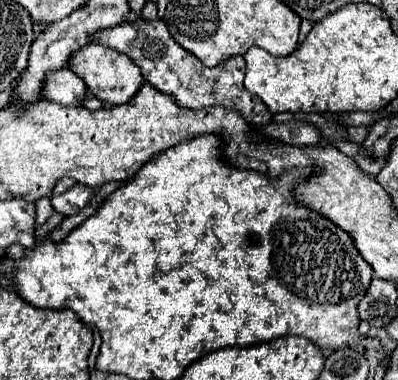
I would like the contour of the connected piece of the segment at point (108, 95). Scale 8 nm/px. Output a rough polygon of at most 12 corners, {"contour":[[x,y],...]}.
{"contour":[[104,45],[80,47],[68,69],[110,105],[128,103],[140,69]]}

